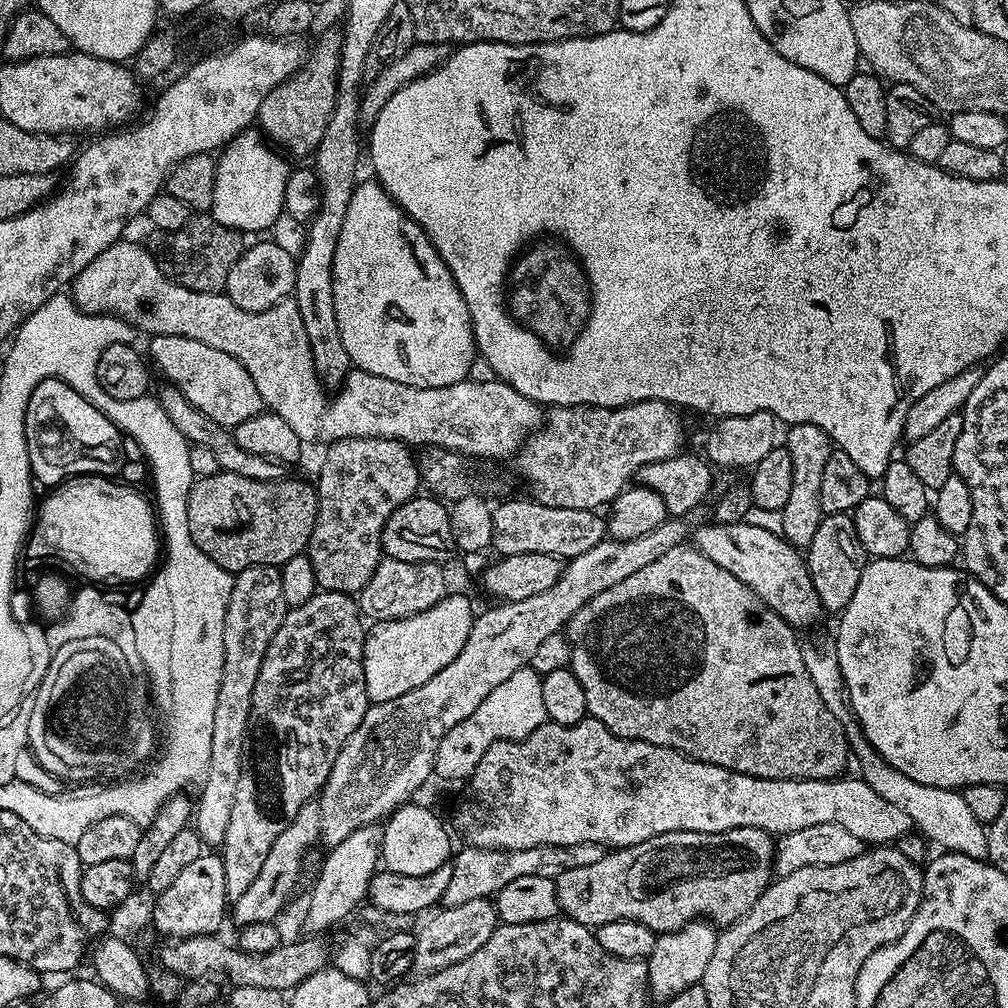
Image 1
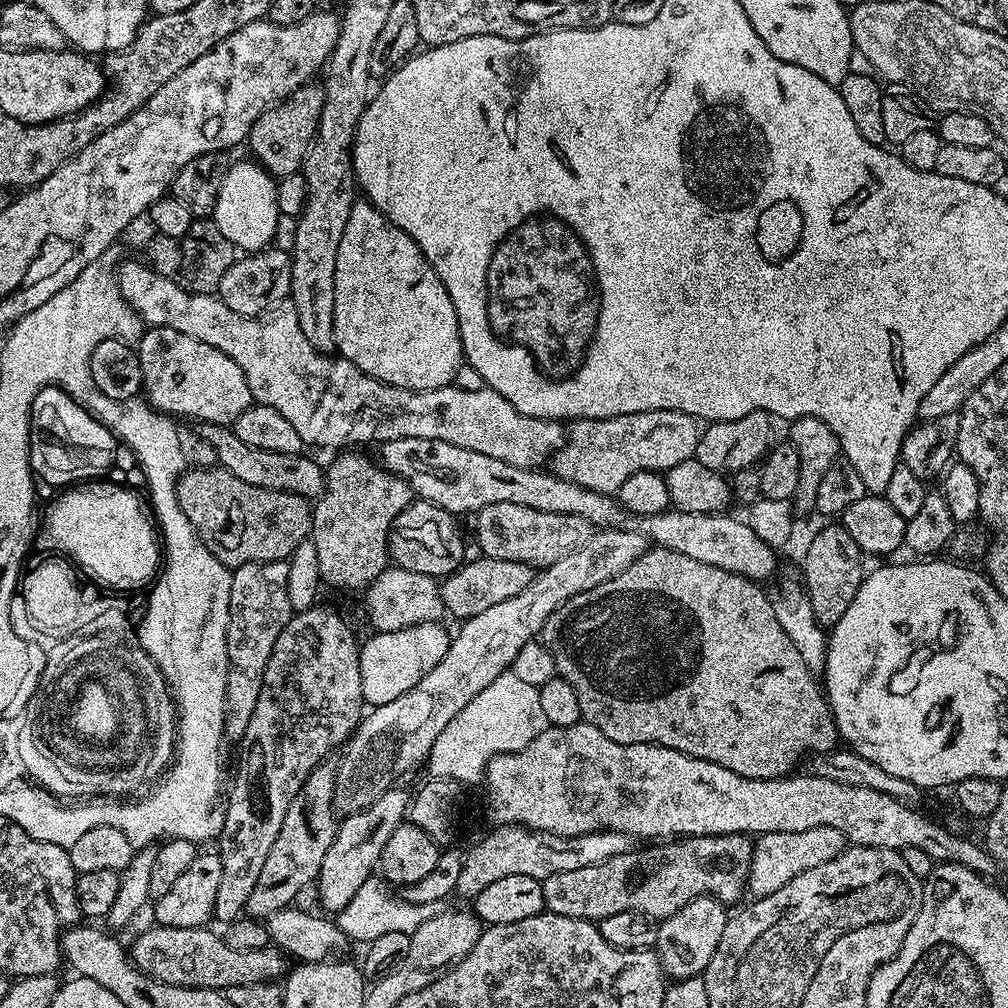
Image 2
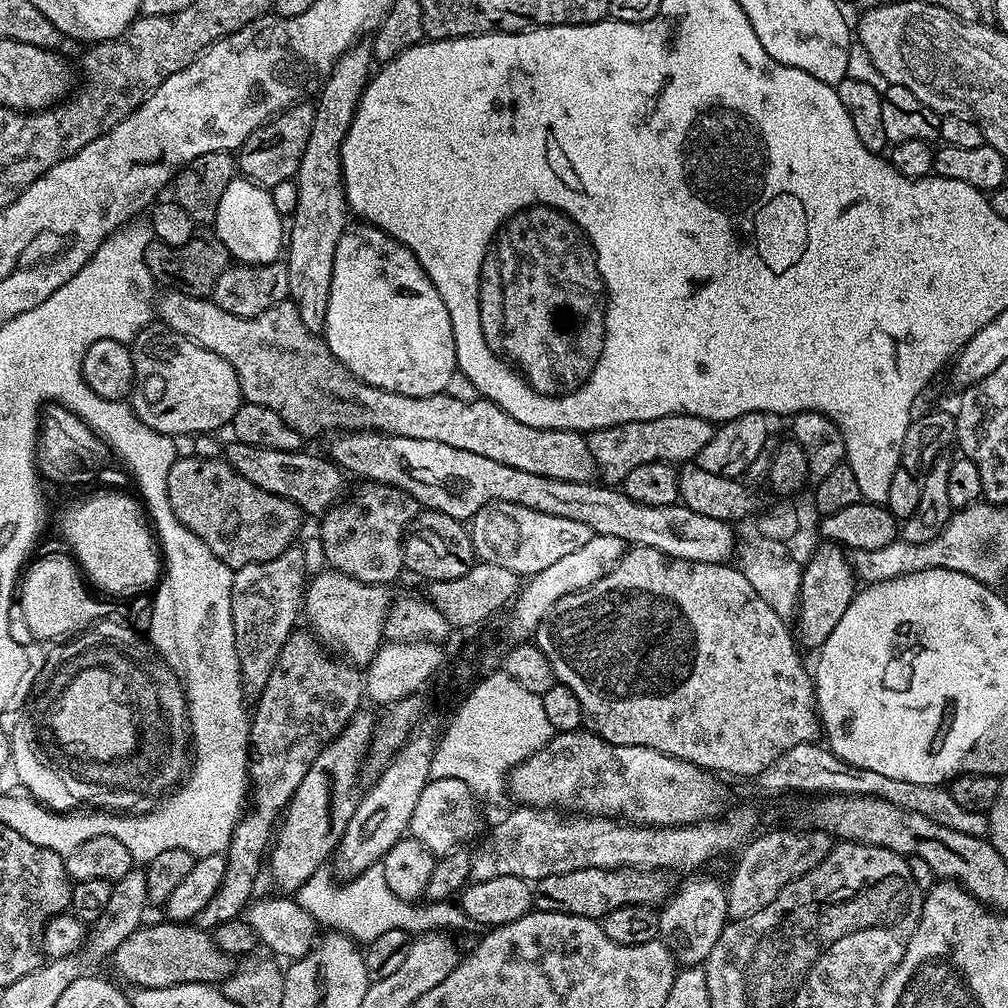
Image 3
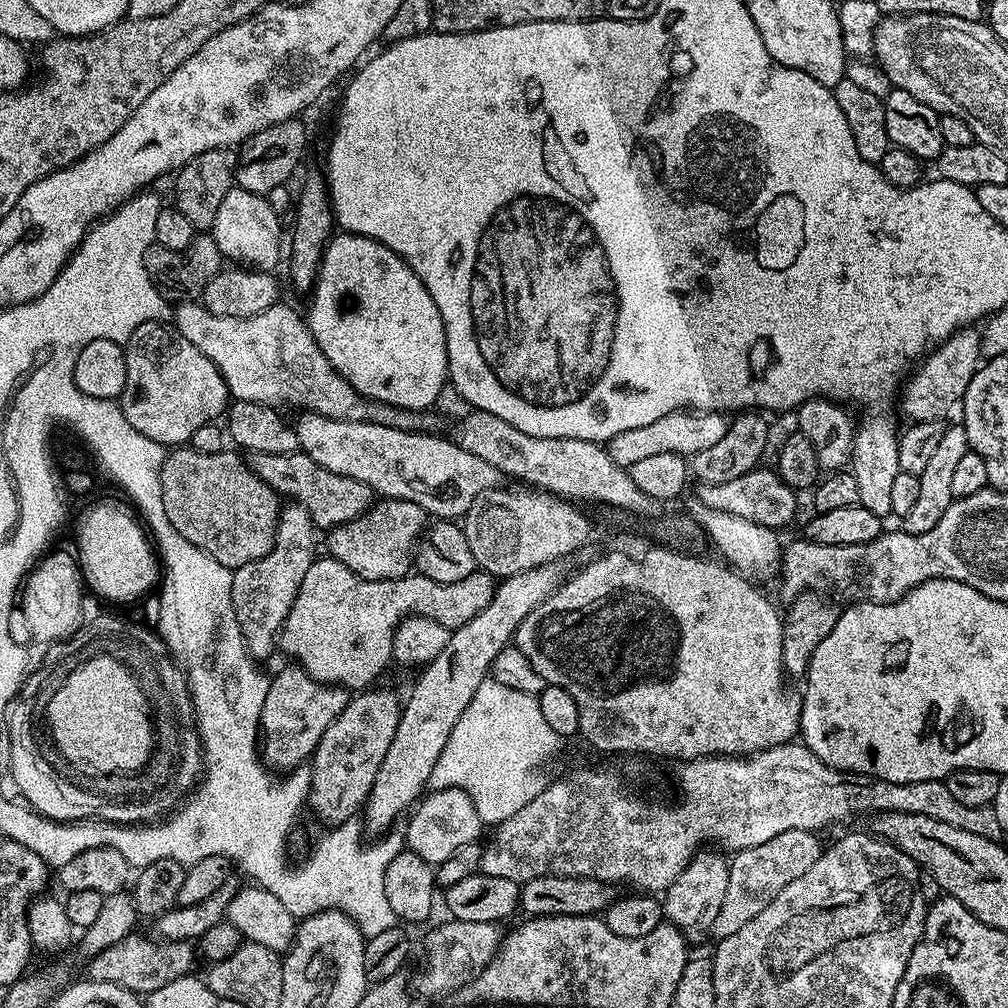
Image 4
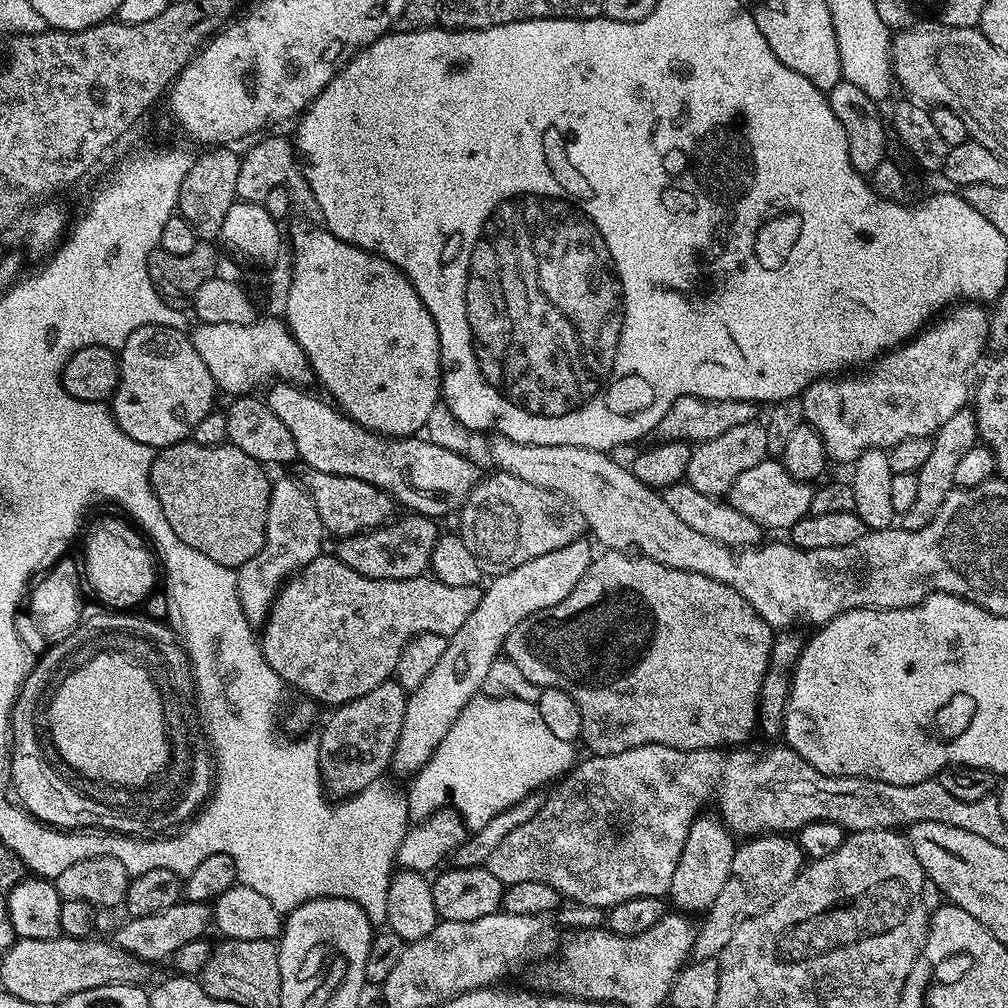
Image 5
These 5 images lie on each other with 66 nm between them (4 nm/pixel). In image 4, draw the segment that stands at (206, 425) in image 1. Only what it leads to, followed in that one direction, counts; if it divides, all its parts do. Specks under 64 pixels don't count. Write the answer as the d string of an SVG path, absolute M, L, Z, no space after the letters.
M249 452L246 459L250 470L266 482L281 497L298 503L312 516L312 523L320 530L331 530L339 524L358 518L371 508L374 503L374 493L366 482L358 482L358 478L346 478L346 474L334 474L334 470L326 470L314 462L304 452L294 454L262 454Z

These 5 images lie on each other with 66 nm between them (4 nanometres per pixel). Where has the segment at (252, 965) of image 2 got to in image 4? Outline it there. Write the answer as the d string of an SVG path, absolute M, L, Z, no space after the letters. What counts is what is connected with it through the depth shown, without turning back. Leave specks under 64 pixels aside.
M133 934L122 938L122 942L114 942L114 946L106 946L102 954L91 957L87 961L87 979L98 982L110 982L114 986L122 986L137 994L147 994L154 990L162 990L166 982L174 982L183 976L191 976L197 971L198 952L186 940L147 940L141 934Z

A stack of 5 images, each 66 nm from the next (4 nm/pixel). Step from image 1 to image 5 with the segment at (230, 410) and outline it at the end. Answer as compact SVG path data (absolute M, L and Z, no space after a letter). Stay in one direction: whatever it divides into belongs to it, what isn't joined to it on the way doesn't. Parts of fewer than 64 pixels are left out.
M150 322L141 328L134 328L130 338L126 338L124 347L119 349L120 381L115 392L110 397L112 416L116 424L134 442L142 442L154 450L159 450L189 439L192 432L214 410L212 404L218 397L218 389L206 362L194 350L192 337L187 331L171 328L170 326L158 326Z

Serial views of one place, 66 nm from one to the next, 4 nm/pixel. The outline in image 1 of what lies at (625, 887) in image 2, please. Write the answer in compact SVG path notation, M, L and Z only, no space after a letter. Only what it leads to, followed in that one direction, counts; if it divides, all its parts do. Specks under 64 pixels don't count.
M735 828L734 830L722 830L721 832L671 832L670 834L658 834L646 842L638 842L634 846L625 848L613 848L605 851L598 862L590 862L590 866L574 866L574 870L566 870L560 876L555 877L556 893L560 903L560 911L567 919L584 924L590 929L598 926L606 926L606 922L622 922L623 920L633 920L642 922L642 926L650 926L657 934L666 932L676 932L682 926L686 926L691 920L703 918L716 926L727 926L734 921L740 920L752 909L754 902L774 879L774 861L776 859L776 846L773 833L763 832L757 828Z

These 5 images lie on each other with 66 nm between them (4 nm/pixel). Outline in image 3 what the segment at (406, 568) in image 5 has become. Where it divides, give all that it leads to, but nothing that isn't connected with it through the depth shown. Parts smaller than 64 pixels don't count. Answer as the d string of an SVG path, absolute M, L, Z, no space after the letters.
M364 482L359 485L356 497L353 500L345 499L337 503L324 513L320 524L320 548L324 551L324 560L333 572L341 572L358 582L367 584L391 585L391 580L396 580L404 567L404 533L412 524L413 518L420 515L422 505L410 494L398 490L389 484L374 484Z

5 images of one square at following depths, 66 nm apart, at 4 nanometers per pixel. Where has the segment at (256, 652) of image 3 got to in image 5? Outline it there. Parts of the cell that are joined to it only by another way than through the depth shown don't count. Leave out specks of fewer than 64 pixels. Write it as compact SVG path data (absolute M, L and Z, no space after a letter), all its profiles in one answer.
M284 476L281 480L278 478L272 480L272 489L270 490L270 506L266 510L266 538L262 550L258 550L258 554L254 554L254 558L250 558L250 562L246 562L242 567L235 569L236 581L238 582L238 602L242 606L242 614L246 614L246 618L253 626L263 625L264 621L268 619L268 612L272 609L272 601L276 599L277 592L296 575L300 569L305 568L310 561L318 558L324 551L324 539L326 533L322 526L322 518L318 518L318 506L314 506L314 498L308 493L308 489L304 487L299 479L291 480L290 477Z

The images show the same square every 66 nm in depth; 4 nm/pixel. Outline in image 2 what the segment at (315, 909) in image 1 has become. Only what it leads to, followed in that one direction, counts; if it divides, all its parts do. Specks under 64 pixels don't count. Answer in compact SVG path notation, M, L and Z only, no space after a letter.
M403 787L391 788L382 798L378 798L369 808L361 812L345 815L339 821L334 842L330 842L330 850L326 850L326 858L322 858L322 870L316 878L315 891L320 891L320 904L325 913L335 914L362 890L362 882L366 882L377 871L380 855L390 842L390 834L405 823L410 812L410 796L404 793Z

